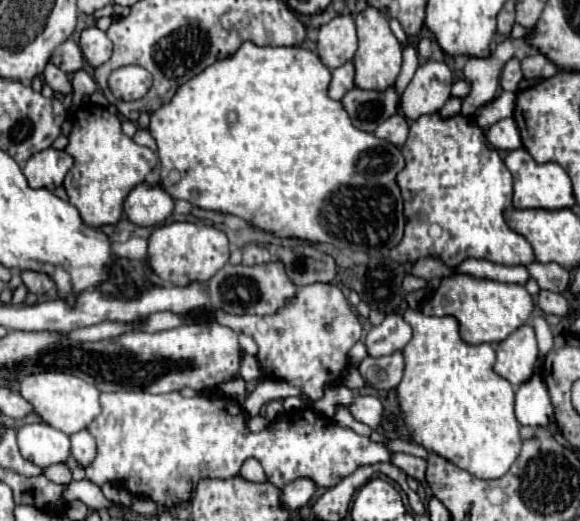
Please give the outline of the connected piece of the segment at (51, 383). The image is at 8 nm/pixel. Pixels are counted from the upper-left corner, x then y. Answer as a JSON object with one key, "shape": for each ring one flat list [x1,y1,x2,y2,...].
{"shape":[[63,372,31,374,23,380,19,380,19,392,23,394,23,398,27,398,35,406,35,412,49,426,53,426,65,434,75,434,79,430,85,430,93,422,93,418,97,418,101,412,101,404,99,404,101,392,95,386,91,386,89,382,75,378,73,374,63,374]]}

